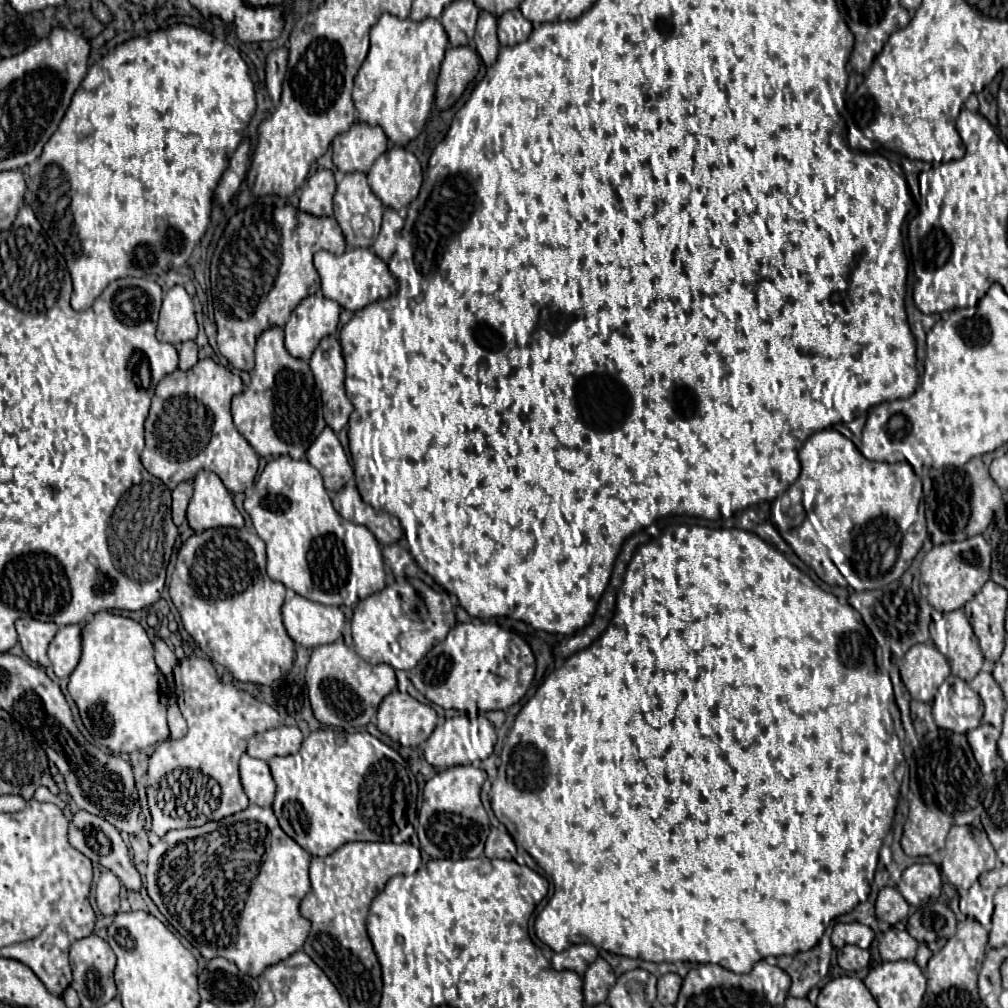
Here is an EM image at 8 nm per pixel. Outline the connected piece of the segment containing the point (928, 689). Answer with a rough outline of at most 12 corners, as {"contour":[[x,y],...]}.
{"contour":[[932,642],[912,646],[900,666],[910,696],[932,702],[948,660]]}

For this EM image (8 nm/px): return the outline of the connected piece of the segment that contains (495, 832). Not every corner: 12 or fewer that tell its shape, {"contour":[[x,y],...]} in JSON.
{"contour":[[492,828],[485,842],[488,858],[511,860],[517,848],[507,832]]}

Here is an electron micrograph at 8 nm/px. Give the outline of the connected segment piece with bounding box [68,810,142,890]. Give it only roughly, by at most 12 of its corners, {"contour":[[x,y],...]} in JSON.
{"contour":[[78,810],[68,842],[112,870],[128,890],[142,878],[120,832],[104,818]]}

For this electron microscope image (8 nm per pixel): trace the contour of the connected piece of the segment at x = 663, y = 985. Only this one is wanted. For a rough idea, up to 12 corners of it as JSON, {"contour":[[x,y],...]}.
{"contour":[[674,972],[658,978],[658,1002],[674,1004],[682,978]]}

